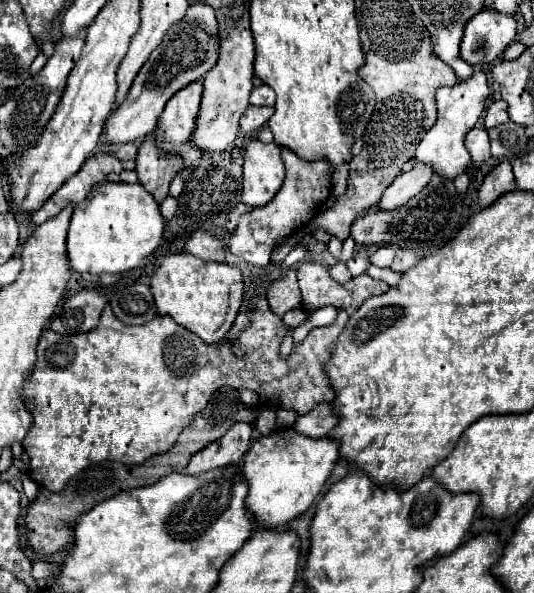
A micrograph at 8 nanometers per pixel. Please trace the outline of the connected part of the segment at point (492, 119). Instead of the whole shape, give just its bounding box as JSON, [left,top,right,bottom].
[483,100,509,128]

